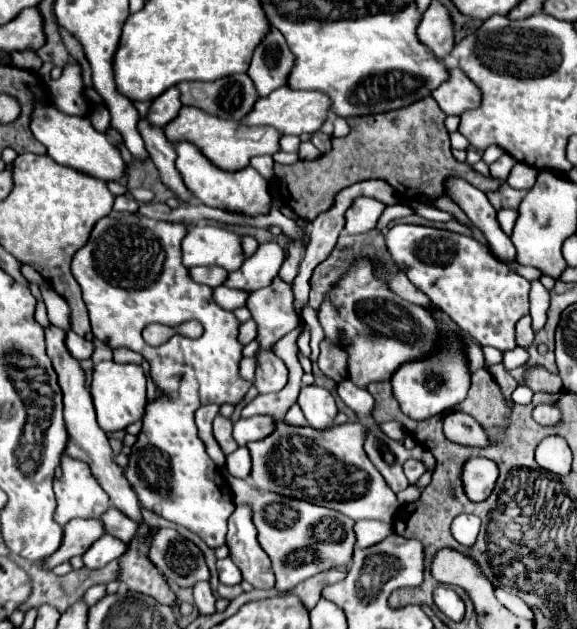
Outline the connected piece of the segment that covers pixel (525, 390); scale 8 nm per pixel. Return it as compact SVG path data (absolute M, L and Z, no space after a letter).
M520 384L520 388L516 388L516 390L514 390L512 400L514 400L516 404L530 404L530 402L532 402L532 390L530 390L528 386Z

